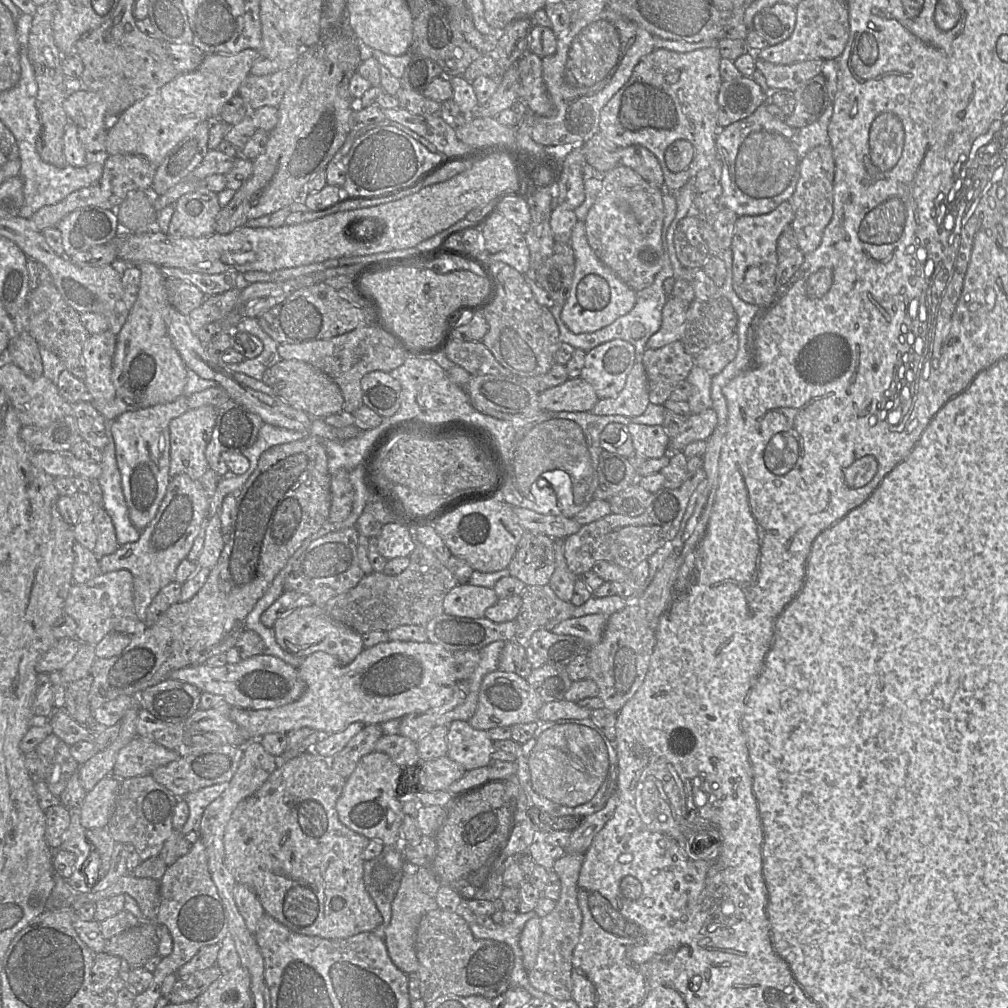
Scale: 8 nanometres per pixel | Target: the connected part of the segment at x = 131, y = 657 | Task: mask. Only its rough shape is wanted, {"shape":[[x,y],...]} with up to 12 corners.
{"shape":[[322,440],[269,448],[198,593],[90,669],[92,711],[235,647],[328,521]]}

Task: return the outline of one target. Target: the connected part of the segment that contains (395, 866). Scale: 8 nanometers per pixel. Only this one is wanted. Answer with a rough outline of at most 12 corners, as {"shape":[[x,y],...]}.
{"shape":[[384,845],[363,863],[365,888],[383,919],[371,932],[382,939],[405,862]]}

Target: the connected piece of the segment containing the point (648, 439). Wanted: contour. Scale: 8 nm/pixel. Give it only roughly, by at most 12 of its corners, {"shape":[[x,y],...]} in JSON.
{"shape":[[627,426],[635,454],[659,459],[670,437],[662,426]]}

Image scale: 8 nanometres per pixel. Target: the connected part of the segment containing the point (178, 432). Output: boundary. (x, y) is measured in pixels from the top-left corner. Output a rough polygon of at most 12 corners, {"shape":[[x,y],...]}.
{"shape":[[217,409],[170,421],[169,476],[200,480]]}

